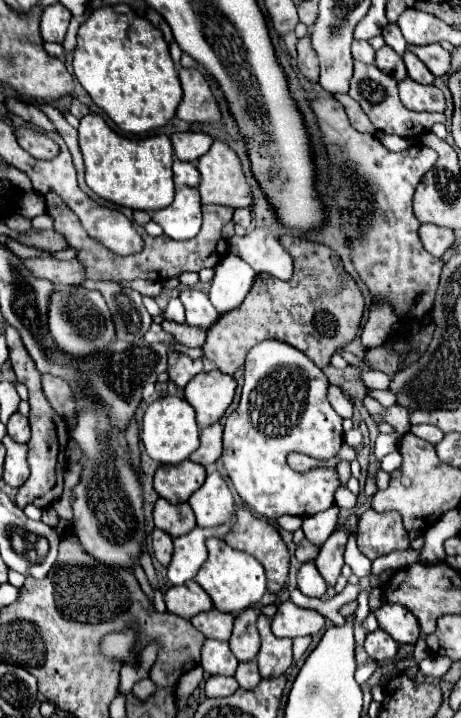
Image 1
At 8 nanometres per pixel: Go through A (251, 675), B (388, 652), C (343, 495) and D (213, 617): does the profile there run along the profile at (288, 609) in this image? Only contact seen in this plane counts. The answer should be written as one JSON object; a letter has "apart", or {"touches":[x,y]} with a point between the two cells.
{"A":"apart","B":"apart","C":"apart","D":"apart"}

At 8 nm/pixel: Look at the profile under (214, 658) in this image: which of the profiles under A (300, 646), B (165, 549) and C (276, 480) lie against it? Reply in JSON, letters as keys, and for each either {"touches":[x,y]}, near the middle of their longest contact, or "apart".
{"A":"apart","B":"apart","C":"apart"}

